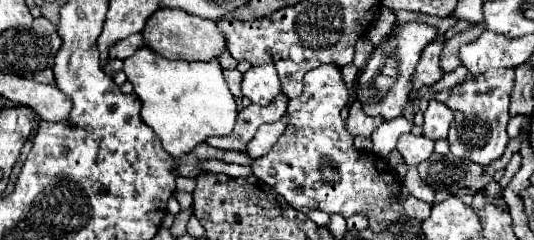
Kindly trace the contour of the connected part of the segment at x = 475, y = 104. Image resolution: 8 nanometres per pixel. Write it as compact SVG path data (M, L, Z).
M499 69L479 75L475 81L459 83L451 89L447 105L455 109L455 119L449 129L451 153L461 161L475 161L479 165L489 165L499 159L509 143L507 123L509 123L509 95L513 89L513 69Z

